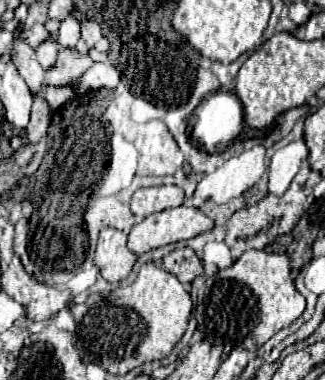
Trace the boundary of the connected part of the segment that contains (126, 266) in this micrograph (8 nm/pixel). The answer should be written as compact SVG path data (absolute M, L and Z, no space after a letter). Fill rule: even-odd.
M110 227L100 231L94 263L98 265L106 281L122 281L132 271L136 263L136 253L128 249L126 241L128 235L124 231L110 229Z

